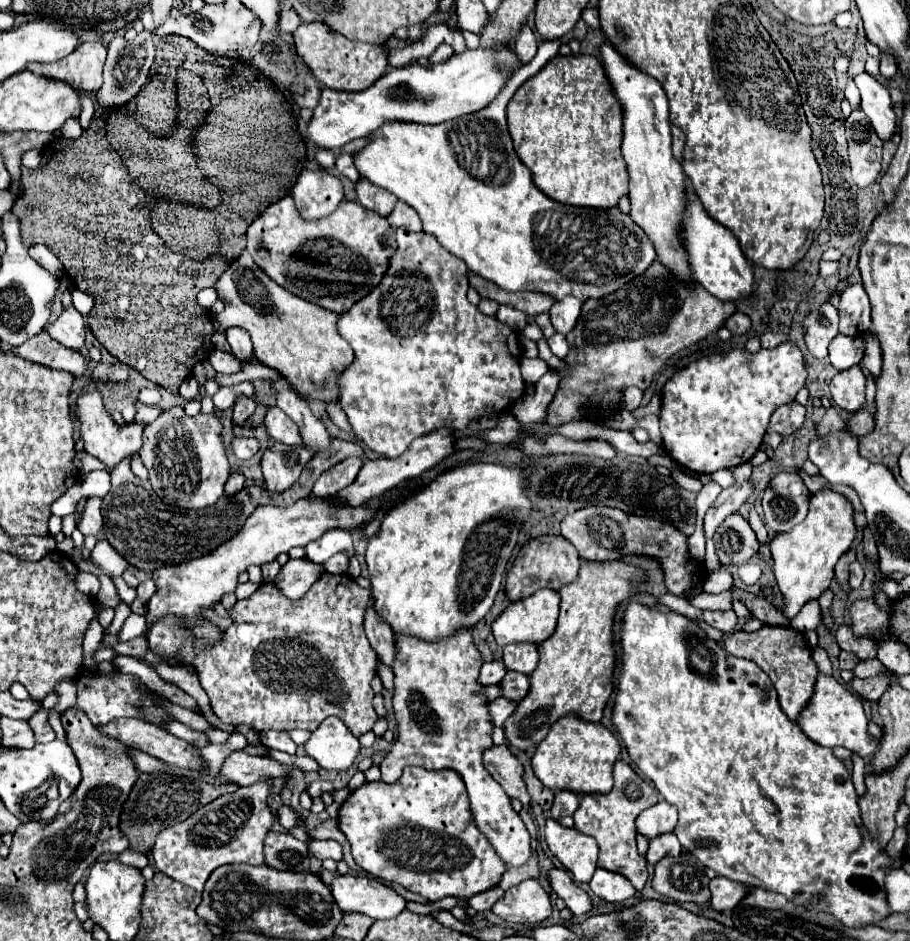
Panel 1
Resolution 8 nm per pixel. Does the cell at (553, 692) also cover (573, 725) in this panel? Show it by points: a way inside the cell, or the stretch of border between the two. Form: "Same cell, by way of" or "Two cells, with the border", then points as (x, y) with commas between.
Two cells, with the border (531, 755), (534, 749), (547, 737), (551, 724), (557, 722), (559, 718), (564, 718), (573, 713), (580, 716), (581, 720), (600, 722)

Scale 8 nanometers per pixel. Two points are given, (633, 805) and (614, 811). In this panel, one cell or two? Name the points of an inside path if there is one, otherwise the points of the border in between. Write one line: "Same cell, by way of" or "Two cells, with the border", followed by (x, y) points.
Same cell, by way of (623, 808)

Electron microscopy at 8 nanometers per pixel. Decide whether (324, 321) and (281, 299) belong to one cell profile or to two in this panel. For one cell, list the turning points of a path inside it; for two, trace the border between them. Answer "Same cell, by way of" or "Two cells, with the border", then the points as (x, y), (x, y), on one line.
Same cell, by way of (302, 314)

